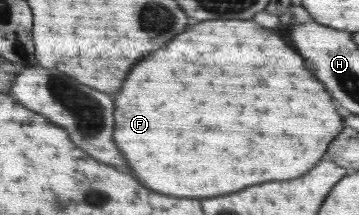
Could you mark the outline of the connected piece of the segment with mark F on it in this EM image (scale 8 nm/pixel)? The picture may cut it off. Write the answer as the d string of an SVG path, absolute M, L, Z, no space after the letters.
M210 20L190 26L190 30L186 30L186 34L180 34L174 42L170 42L170 46L158 50L158 54L150 54L146 62L138 62L138 66L134 66L134 74L130 74L130 82L126 82L126 90L118 94L118 146L122 146L122 154L130 158L130 166L144 186L180 198L210 198L210 196L238 192L242 188L270 180L298 178L320 162L326 148L340 132L342 132L342 118L336 114L336 108L324 84L318 82L304 68L304 58L282 36L274 34L268 28L258 26L252 20Z

